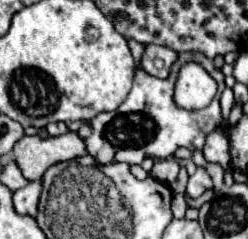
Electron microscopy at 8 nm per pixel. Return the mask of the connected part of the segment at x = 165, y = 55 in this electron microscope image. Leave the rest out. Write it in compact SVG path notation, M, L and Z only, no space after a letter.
M147 44L141 56L141 68L157 78L167 78L171 64L177 60L177 52L157 44Z

